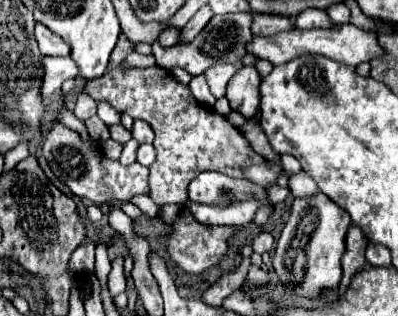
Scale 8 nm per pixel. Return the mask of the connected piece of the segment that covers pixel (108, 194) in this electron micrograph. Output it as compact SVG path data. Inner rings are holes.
M54 122L52 128L46 134L46 140L42 144L42 154L48 160L52 172L80 198L88 198L94 204L104 204L104 202L128 202L136 194L146 194L148 192L148 168L140 166L138 162L130 166L122 166L114 160L98 160L86 144L82 144L80 136L66 128L62 122Z

